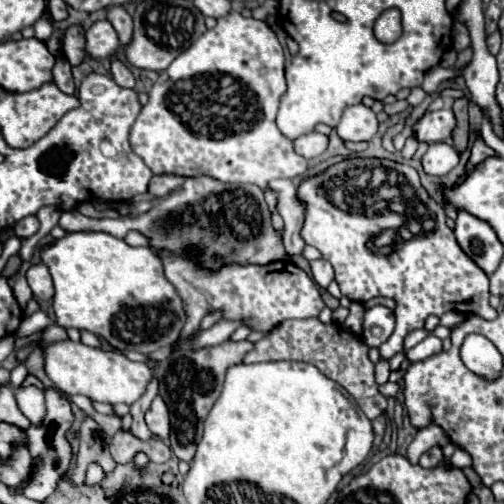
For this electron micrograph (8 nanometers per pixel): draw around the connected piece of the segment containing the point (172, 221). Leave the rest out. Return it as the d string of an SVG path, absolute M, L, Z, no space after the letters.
M210 176L186 178L174 194L156 202L156 206L138 216L130 214L128 204L112 204L120 218L88 218L78 210L62 212L60 226L66 232L94 230L106 232L116 238L124 238L128 230L138 230L152 240L154 248L168 248L172 252L188 252L190 246L202 248L202 266L218 270L222 262L238 264L268 264L274 260L286 260L286 248L282 244L282 230L272 228L272 214L264 200L264 192L254 184L226 184Z

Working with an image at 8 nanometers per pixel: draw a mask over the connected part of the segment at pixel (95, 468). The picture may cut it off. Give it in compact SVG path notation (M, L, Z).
M92 462L90 466L88 466L88 472L86 472L86 486L96 486L96 484L100 484L102 480L106 478L106 474L104 474L104 470L102 470L102 466L100 464L96 464L96 462Z

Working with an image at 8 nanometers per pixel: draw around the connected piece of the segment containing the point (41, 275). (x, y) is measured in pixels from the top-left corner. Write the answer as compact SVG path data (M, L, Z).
M44 264L30 266L30 270L26 272L26 278L36 300L50 300L54 296L54 284Z

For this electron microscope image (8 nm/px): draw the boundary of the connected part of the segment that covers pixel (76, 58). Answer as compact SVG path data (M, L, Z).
M72 26L66 30L62 40L62 52L70 64L78 64L84 58L84 30L80 26Z

